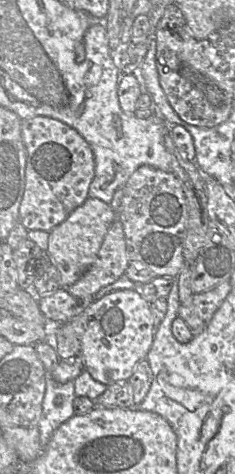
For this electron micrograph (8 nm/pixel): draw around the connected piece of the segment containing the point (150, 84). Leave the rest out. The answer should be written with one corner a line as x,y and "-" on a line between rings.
150,40
146,56
138,70
133,72
142,85
143,91
147,92
155,107
157,107
165,122
183,121
169,104
166,95
160,85
156,67
156,43

